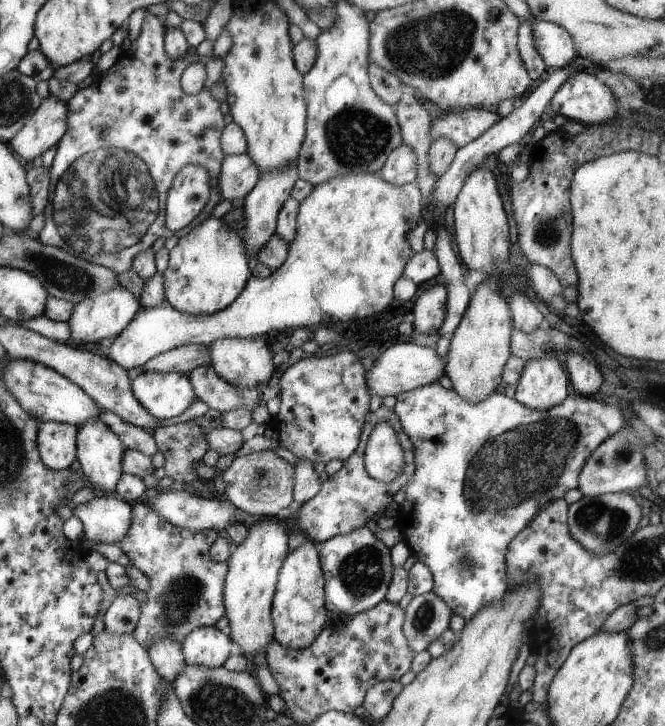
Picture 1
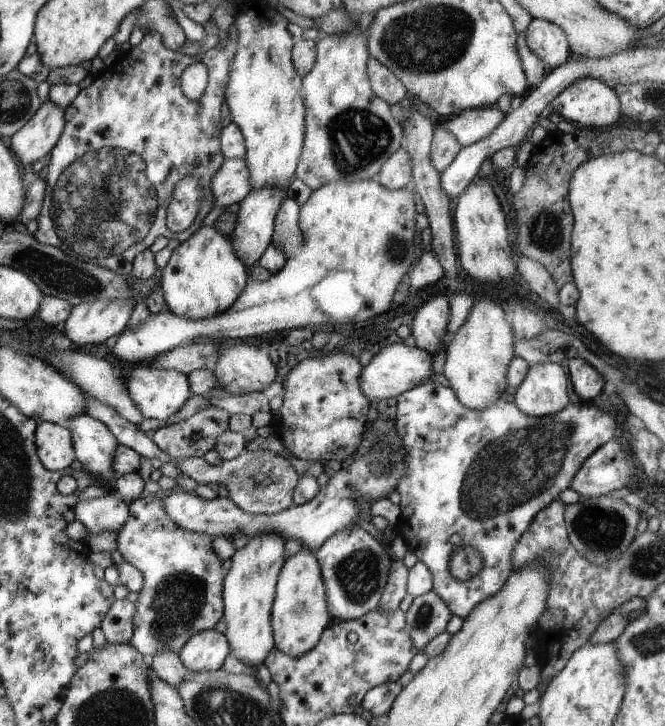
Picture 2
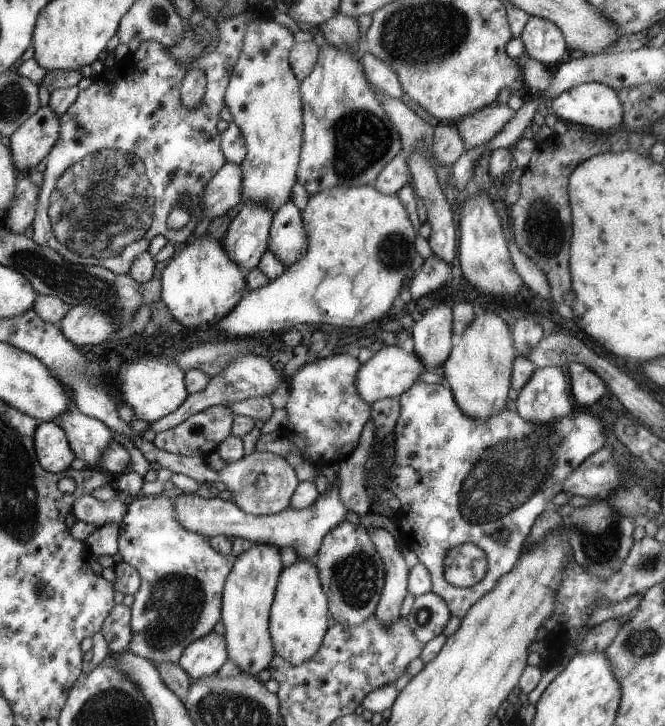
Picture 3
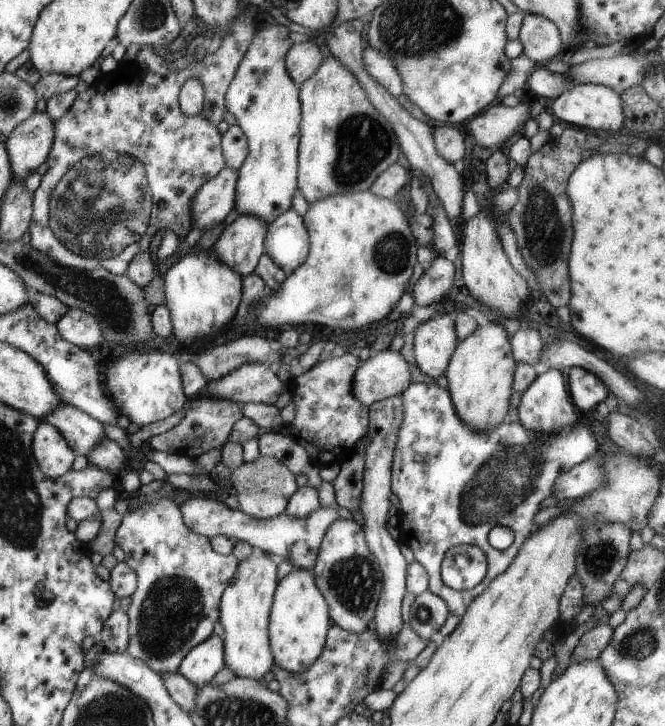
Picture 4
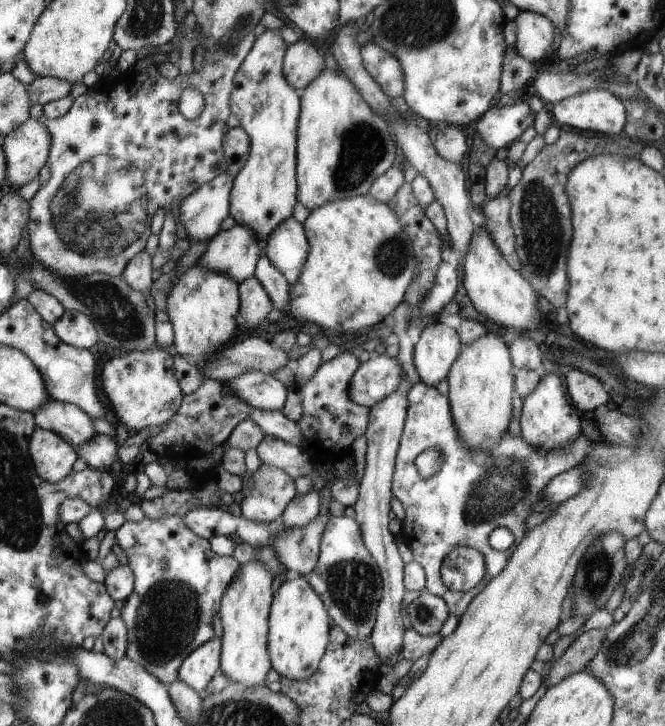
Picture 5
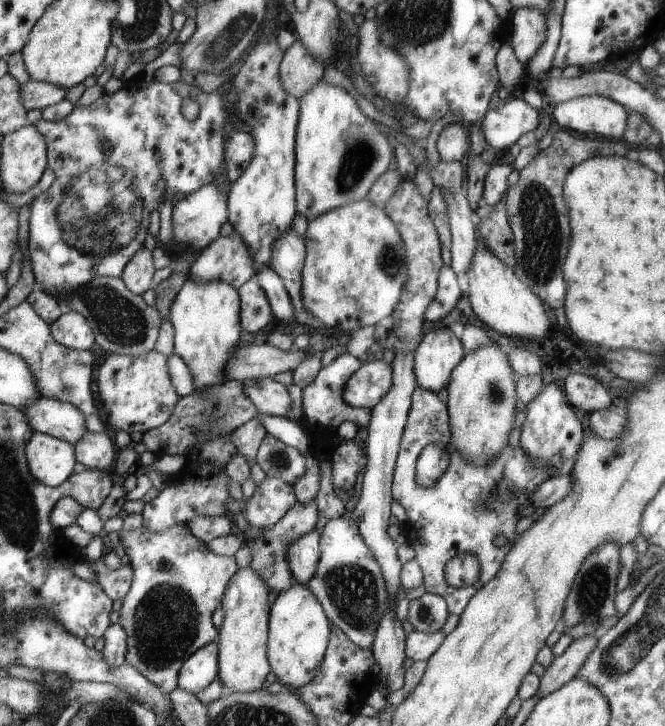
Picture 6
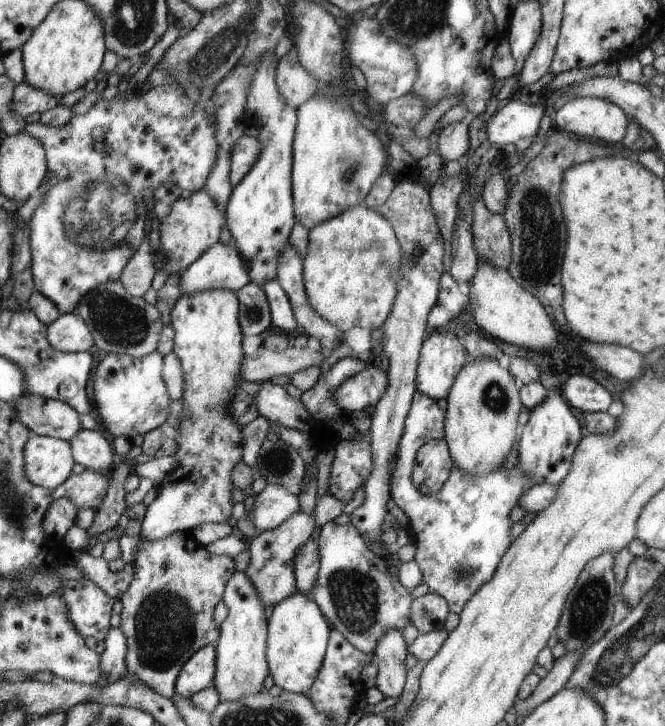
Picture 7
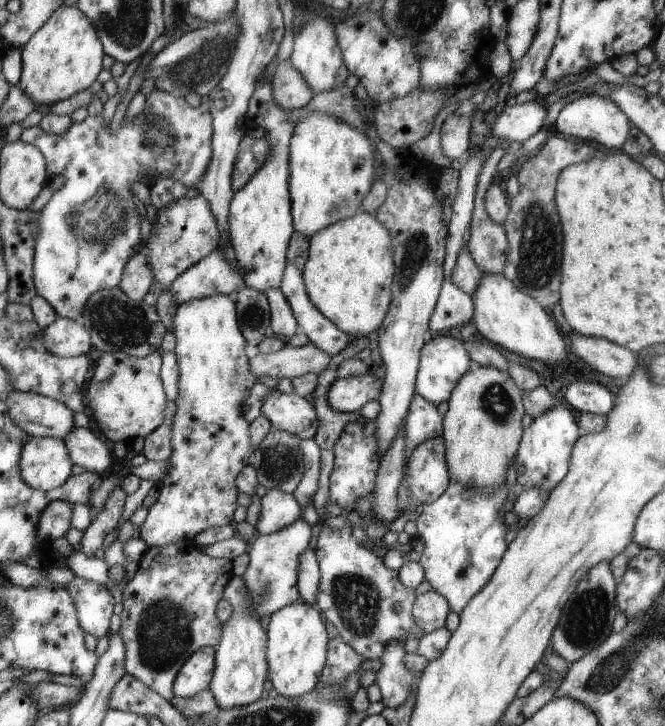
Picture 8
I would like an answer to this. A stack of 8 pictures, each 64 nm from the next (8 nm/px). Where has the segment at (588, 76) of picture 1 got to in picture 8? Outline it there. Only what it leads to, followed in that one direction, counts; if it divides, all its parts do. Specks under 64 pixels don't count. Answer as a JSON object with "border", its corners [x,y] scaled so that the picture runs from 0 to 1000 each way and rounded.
{"border":[[[889,128],[853,142],[842,152],[835,174],[851,187],[866,187],[872,193],[896,193],[908,198],[911,204],[926,204],[935,208],[952,171],[940,153],[922,138]]]}

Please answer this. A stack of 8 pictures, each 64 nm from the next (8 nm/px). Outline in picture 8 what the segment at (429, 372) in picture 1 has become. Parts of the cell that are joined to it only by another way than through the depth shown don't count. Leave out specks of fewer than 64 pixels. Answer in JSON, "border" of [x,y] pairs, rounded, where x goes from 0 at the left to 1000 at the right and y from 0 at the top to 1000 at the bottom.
{"border":[[[549,517],[508,519],[492,536],[492,552],[508,567],[532,567],[550,554],[568,551],[577,534],[577,525]]]}

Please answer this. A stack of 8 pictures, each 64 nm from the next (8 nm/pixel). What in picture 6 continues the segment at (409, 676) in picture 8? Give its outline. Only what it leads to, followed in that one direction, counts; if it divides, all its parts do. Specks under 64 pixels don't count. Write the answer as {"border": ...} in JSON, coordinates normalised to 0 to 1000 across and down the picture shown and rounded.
{"border":[[[605,249],[594,259],[589,270],[571,285],[589,300],[605,328],[608,328],[609,351],[615,361],[614,386],[611,386],[602,416],[592,426],[591,450],[588,456],[583,456],[583,464],[589,461],[594,466],[591,479],[588,479],[594,488],[588,499],[591,532],[585,543],[565,561],[558,563],[558,577],[552,587],[553,603],[549,610],[553,639],[549,645],[544,679],[537,697],[529,702],[528,711],[529,716],[538,722],[543,737],[559,756],[568,777],[573,777],[573,787],[583,802],[585,835],[579,839],[568,861],[559,895],[571,917],[568,941],[588,955],[608,945],[609,923],[606,915],[612,905],[609,899],[612,877],[605,866],[605,848],[602,847],[602,835],[605,835],[609,817],[602,802],[606,777],[597,764],[592,745],[583,737],[583,725],[586,723],[583,715],[588,709],[586,697],[589,697],[591,690],[588,669],[597,628],[602,625],[603,605],[608,603],[615,566],[620,565],[620,543],[627,534],[626,485],[632,470],[624,468],[623,463],[638,463],[639,455],[645,449],[645,445],[639,441],[639,430],[644,428],[647,417],[657,406],[663,369],[668,364],[663,351],[663,331],[653,304],[645,299],[644,274],[629,264],[623,251]]]}

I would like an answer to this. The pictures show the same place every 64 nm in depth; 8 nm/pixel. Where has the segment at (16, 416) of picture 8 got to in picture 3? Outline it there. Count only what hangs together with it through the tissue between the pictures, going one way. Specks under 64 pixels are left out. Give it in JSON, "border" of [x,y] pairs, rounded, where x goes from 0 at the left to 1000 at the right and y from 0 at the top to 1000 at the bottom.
{"border":[[[107,562],[96,573],[92,573],[92,576],[83,581],[104,598],[104,609],[116,631],[125,634],[132,645],[150,645],[147,636],[150,636],[153,625],[159,623],[159,617],[165,614],[165,609],[171,609],[170,595],[150,579],[123,570],[116,562]]]}

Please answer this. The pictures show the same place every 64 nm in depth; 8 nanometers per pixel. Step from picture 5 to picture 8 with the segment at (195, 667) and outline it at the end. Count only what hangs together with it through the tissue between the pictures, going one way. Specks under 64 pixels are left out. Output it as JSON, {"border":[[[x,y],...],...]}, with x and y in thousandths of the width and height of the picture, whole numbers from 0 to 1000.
{"border":[[[299,893],[272,920],[260,942],[263,959],[286,961],[307,952],[320,937],[325,923],[325,893]]]}

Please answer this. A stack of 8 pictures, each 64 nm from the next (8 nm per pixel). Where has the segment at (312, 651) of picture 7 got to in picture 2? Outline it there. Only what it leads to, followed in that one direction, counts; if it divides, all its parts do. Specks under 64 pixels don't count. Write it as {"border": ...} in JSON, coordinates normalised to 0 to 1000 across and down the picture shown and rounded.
{"border":[[[456,752],[451,760],[433,769],[418,799],[417,826],[412,826],[411,860],[415,891],[436,904],[454,904],[478,887],[487,875],[496,846],[484,795],[483,774],[469,755]]]}

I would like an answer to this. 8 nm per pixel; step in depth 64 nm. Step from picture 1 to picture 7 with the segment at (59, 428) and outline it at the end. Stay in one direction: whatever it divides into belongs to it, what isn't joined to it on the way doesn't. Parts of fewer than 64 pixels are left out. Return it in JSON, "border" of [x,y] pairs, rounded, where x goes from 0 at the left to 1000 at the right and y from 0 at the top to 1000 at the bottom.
{"border":[[[48,596],[36,627],[39,656],[63,672],[81,675],[110,653],[113,634],[105,607]]]}

